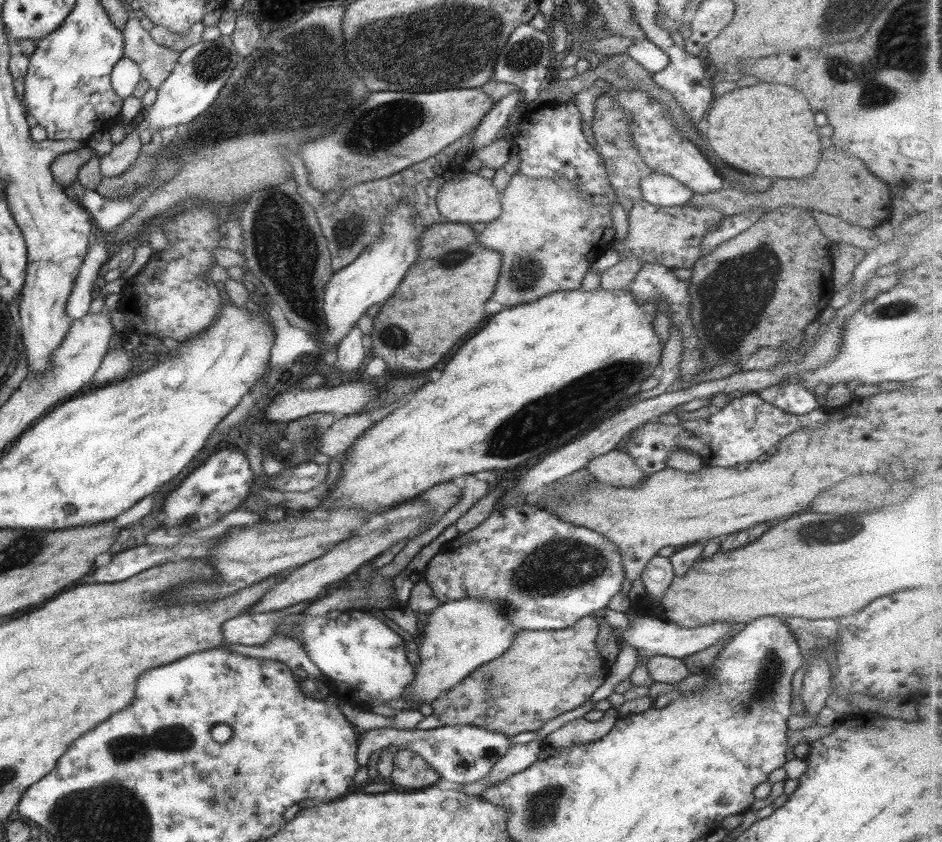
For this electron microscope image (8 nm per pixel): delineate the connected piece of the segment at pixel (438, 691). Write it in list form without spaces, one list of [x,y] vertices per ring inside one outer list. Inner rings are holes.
[[[461,598],[437,605],[428,614],[427,623],[419,634],[420,662],[414,669],[415,676],[404,696],[413,702],[410,710],[416,710],[423,702],[430,704],[469,672],[472,673],[473,668],[501,656],[515,639],[517,630],[513,624],[509,624],[503,604],[497,604],[493,600],[487,602],[477,598]]]

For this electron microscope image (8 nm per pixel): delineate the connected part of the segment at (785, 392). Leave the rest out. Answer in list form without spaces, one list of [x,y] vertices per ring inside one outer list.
[[[787,382],[785,385],[767,387],[754,393],[761,400],[787,414],[807,414],[819,408],[812,390],[799,382]]]

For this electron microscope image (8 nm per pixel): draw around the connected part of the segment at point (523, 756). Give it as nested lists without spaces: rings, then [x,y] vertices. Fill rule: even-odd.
[[[529,741],[526,744],[511,745],[507,753],[498,759],[492,770],[480,780],[462,785],[459,790],[471,797],[479,797],[485,788],[497,784],[511,774],[523,771],[537,761],[541,743]]]

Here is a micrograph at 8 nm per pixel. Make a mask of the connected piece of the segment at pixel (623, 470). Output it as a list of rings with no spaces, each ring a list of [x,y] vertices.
[[[610,450],[589,460],[584,468],[597,478],[597,483],[607,483],[614,487],[635,487],[643,481],[643,477],[647,477],[633,464],[633,458],[621,451]]]

